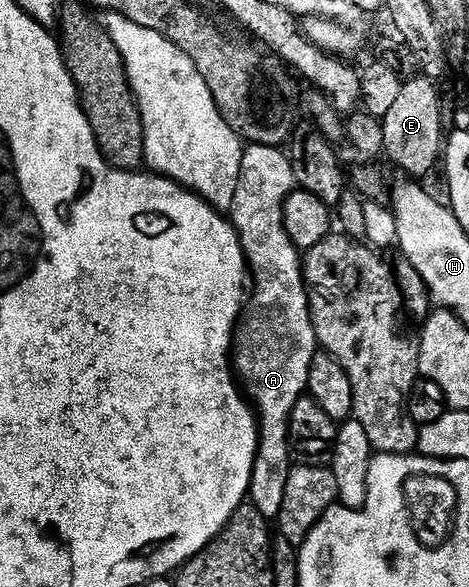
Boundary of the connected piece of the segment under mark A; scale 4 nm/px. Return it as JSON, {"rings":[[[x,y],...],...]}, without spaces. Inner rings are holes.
{"rings":[[[251,144],[244,149],[229,221],[239,234],[253,289],[246,299],[233,335],[233,374],[257,415],[259,457],[255,459],[255,478],[259,480],[269,477],[274,466],[288,465],[289,416],[293,412],[293,404],[297,404],[297,400],[307,394],[309,364],[317,353],[315,329],[311,323],[311,305],[307,302],[307,286],[303,283],[301,251],[293,244],[293,240],[289,240],[289,232],[283,226],[283,207],[296,189],[291,159],[280,147]]]}

